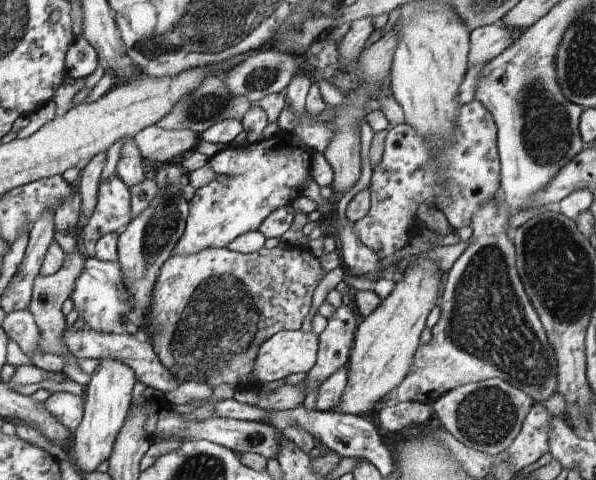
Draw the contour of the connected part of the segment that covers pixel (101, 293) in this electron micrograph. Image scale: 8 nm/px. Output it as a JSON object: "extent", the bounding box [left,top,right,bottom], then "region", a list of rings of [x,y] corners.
{"extent":[70,256,133,333],"region":[[[94,256],[88,258],[70,298],[85,326],[95,332],[108,333],[105,331],[113,330],[111,327],[121,323],[122,318],[133,310],[133,301],[125,288],[120,266],[116,261],[100,261]]]}

